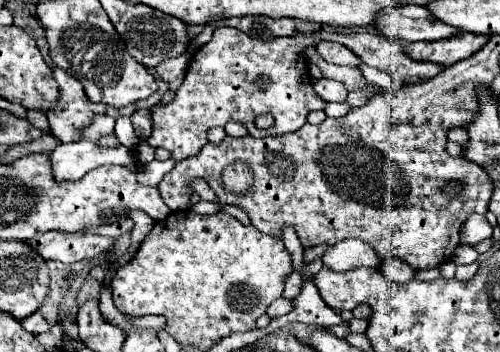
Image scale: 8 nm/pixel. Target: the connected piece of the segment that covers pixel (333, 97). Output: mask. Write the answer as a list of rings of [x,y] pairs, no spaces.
[[[319,78],[313,82],[313,90],[325,102],[345,102],[347,98],[347,88],[337,80]]]

